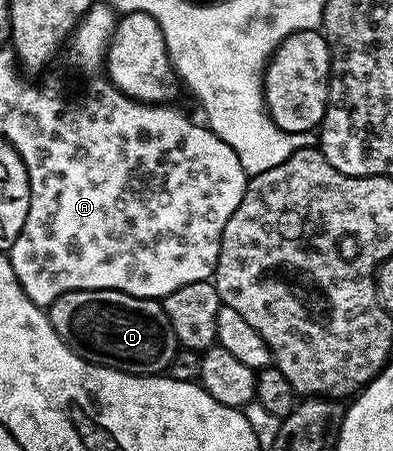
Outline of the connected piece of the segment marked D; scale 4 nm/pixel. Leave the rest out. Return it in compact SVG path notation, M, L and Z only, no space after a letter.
M71 290L49 305L51 326L75 354L93 364L118 368L136 376L164 373L179 345L161 308L161 300L148 300L119 290Z

